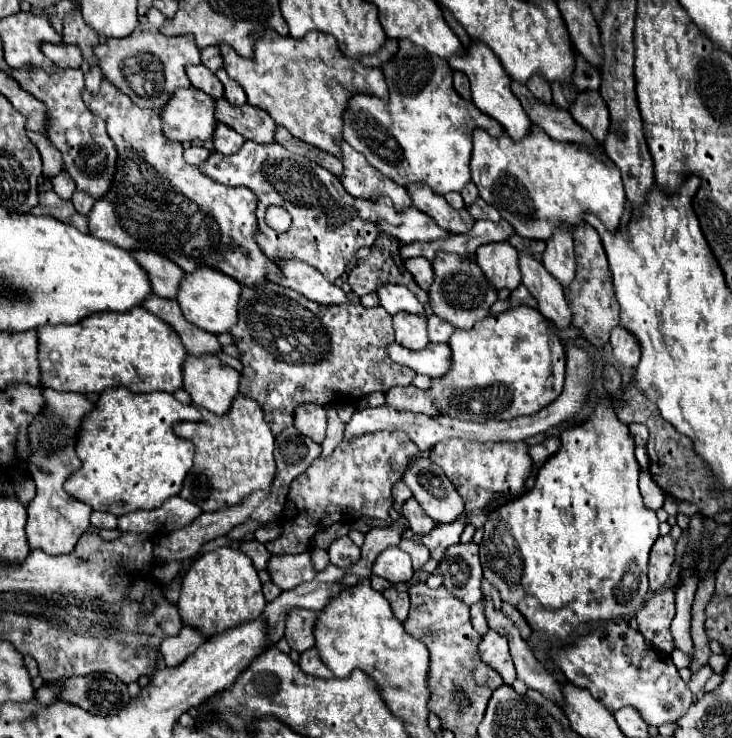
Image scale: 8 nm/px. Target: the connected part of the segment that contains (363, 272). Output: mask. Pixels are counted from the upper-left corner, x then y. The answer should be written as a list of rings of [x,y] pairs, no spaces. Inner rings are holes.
[[[381,235],[371,247],[371,255],[367,259],[359,259],[357,265],[349,271],[349,287],[355,295],[361,297],[375,293],[379,285],[387,283],[397,283],[411,289],[411,293],[415,293],[415,297],[419,297],[425,307],[429,305],[429,295],[419,289],[419,285],[405,269],[403,259],[399,257],[399,241]]]

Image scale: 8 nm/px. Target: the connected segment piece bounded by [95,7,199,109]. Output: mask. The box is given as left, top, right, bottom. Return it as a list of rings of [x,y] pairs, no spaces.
[[[151,7],[147,13],[147,25],[137,25],[131,37],[105,39],[95,47],[95,55],[99,57],[99,67],[105,79],[121,89],[135,105],[147,109],[163,109],[175,89],[189,87],[185,67],[189,63],[199,63],[199,49],[195,45],[195,39],[191,35],[165,37],[163,33],[159,33],[159,25],[163,23],[163,13]]]

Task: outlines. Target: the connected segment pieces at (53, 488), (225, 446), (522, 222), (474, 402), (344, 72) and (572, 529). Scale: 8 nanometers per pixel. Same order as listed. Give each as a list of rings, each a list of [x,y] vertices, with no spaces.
[[[43,389],[43,395],[45,395],[45,409],[37,415],[37,419],[33,421],[31,429],[29,429],[29,437],[31,437],[31,463],[33,463],[33,481],[37,485],[37,495],[35,499],[27,505],[27,543],[29,543],[29,549],[41,549],[49,555],[67,555],[67,553],[73,553],[75,545],[77,545],[77,539],[89,529],[89,517],[91,517],[91,507],[73,499],[71,495],[65,493],[63,489],[63,483],[65,479],[81,465],[79,459],[75,457],[75,445],[77,445],[77,431],[79,431],[79,425],[81,425],[81,419],[93,409],[93,403],[81,395],[81,393],[59,393],[59,391],[53,391],[53,389]]]
[[[239,395],[231,401],[231,409],[223,417],[205,409],[199,411],[201,421],[183,421],[175,425],[175,435],[193,441],[199,451],[191,473],[187,473],[183,481],[179,497],[199,505],[203,511],[219,511],[237,505],[251,491],[269,489],[275,477],[273,435],[261,407],[253,399]]]
[[[531,125],[529,133],[519,141],[513,141],[507,133],[497,139],[483,129],[473,129],[471,179],[477,185],[479,195],[489,205],[497,207],[501,217],[515,227],[517,235],[527,239],[547,241],[559,227],[573,231],[575,225],[583,221],[583,213],[597,215],[601,223],[605,223],[605,227],[613,231],[619,227],[625,209],[625,191],[619,167],[605,153],[599,153],[599,149],[583,149],[583,145],[551,141],[551,137],[547,137],[547,133],[539,133],[535,125]]]
[[[527,305],[511,307],[499,315],[487,315],[471,329],[455,329],[449,341],[451,369],[437,379],[431,379],[431,401],[439,405],[439,413],[459,417],[463,421],[507,421],[519,415],[531,415],[547,407],[563,391],[565,379],[565,349],[555,333],[549,331],[543,315]]]
[[[271,29],[261,37],[255,39],[255,53],[251,59],[239,57],[229,45],[219,45],[221,57],[225,63],[225,71],[241,83],[241,87],[247,93],[247,101],[255,107],[265,109],[277,125],[283,125],[293,137],[319,147],[321,151],[327,151],[335,157],[341,157],[341,129],[343,129],[343,111],[347,105],[347,99],[355,93],[373,93],[381,99],[387,97],[387,83],[383,79],[381,69],[365,67],[359,61],[351,61],[351,57],[343,57],[339,53],[339,45],[335,45],[335,37],[327,37],[325,33],[307,33],[307,37],[293,39],[293,37],[279,37],[271,33]]]
[[[611,399],[597,401],[593,413],[581,425],[563,431],[559,439],[561,439],[561,449],[555,455],[551,455],[547,459],[547,463],[539,469],[537,479],[535,479],[535,487],[529,493],[525,493],[523,497],[515,497],[515,501],[507,501],[507,503],[499,505],[495,509],[495,513],[491,513],[491,517],[487,517],[485,535],[483,535],[483,541],[479,545],[479,549],[481,549],[479,555],[481,555],[483,575],[491,585],[495,585],[499,589],[501,599],[515,605],[523,613],[523,617],[527,619],[531,629],[543,631],[543,633],[563,641],[581,623],[609,621],[609,619],[617,619],[623,615],[633,615],[643,607],[643,603],[647,599],[647,591],[649,591],[649,587],[647,587],[647,559],[649,559],[649,551],[651,551],[655,539],[659,537],[659,519],[657,519],[655,511],[651,511],[643,505],[643,499],[641,499],[641,493],[637,487],[639,465],[637,465],[635,455],[633,455],[633,449],[635,449],[633,435],[629,433],[629,427],[617,419]]]

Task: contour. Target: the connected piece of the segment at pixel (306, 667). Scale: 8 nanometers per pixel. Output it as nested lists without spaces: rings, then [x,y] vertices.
[[[313,647],[313,649],[307,649],[307,651],[301,655],[299,667],[301,667],[307,675],[313,675],[313,677],[321,677],[321,679],[331,679],[331,677],[333,677],[331,669],[327,669],[327,667],[321,663],[315,647]]]

